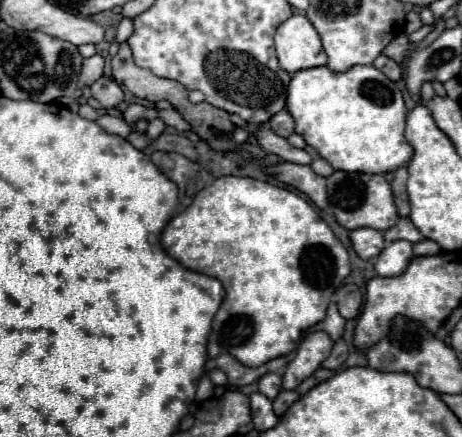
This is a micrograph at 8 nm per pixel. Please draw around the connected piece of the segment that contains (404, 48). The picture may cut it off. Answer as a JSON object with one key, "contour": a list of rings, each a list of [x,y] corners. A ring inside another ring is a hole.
{"contour":[[[399,34],[399,36],[397,36],[397,38],[395,38],[387,48],[385,48],[385,52],[383,52],[383,54],[387,54],[387,56],[391,56],[393,60],[401,62],[403,54],[407,54],[411,48],[413,48],[413,44],[409,44],[407,34]]]}

